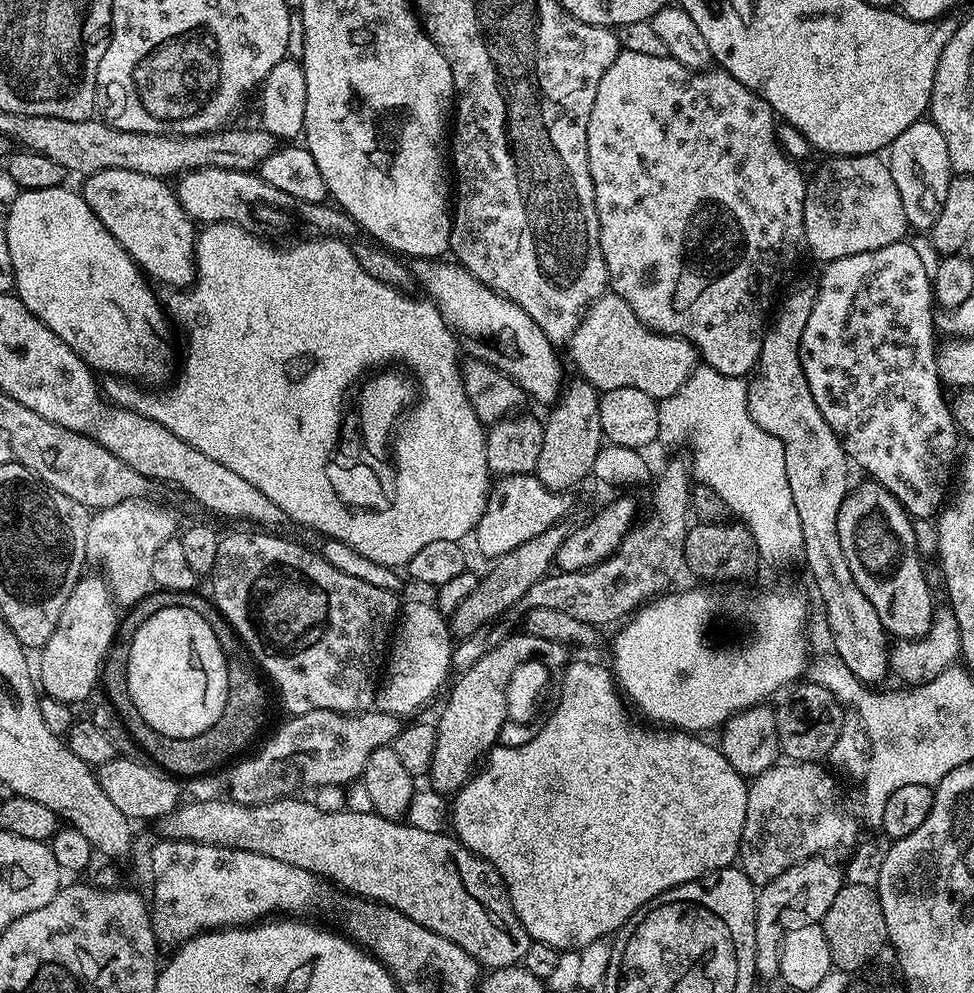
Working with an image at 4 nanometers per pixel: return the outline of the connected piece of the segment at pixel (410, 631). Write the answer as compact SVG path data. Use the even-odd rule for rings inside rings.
M412 600L408 605L401 607L398 612L398 623L394 628L394 639L390 644L390 655L386 660L386 676L388 681L383 681L376 697L375 707L382 712L389 712L401 718L412 718L423 704L428 704L436 696L436 691L444 684L449 669L452 668L452 648L450 647L450 624L432 604L424 600Z

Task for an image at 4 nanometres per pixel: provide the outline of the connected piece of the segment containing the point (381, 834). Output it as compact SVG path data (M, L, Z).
M231 798L223 799L181 803L158 821L159 835L166 840L193 840L266 854L266 858L278 858L278 862L290 862L290 866L298 866L298 870L306 870L333 885L336 883L353 897L385 904L387 908L398 910L406 918L418 922L418 926L426 926L426 930L434 930L434 934L450 938L454 946L462 946L462 950L466 950L466 954L473 956L485 969L505 968L523 961L530 937L518 914L514 914L498 870L465 848L455 835L447 831L418 830L410 823L388 820L373 811L318 810L311 799L277 798L263 804L238 804Z

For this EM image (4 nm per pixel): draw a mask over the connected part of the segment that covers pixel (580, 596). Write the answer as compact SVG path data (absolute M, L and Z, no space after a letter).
M687 459L672 460L664 473L655 477L652 488L652 513L632 525L619 548L602 563L580 572L561 572L543 576L520 599L519 607L562 610L593 626L612 624L631 617L637 608L671 589L684 567L684 539L690 527L690 464Z

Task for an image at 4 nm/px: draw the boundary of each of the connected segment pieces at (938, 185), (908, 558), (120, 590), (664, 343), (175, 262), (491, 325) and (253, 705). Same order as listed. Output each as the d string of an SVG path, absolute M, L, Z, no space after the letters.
M928 118L914 121L894 138L887 149L886 161L901 194L909 229L927 233L938 222L938 214L942 214L942 202L946 202L946 190L954 175L942 130Z
M871 478L863 482L865 484L860 484L857 488L855 485L849 491L838 510L838 542L842 542L842 554L846 554L846 561L849 562L858 589L866 594L874 610L881 616L887 635L897 641L919 640L921 636L927 636L932 625L934 588L925 576L925 562L920 561L920 548L916 545L917 525L913 517L896 501L894 494L890 494L890 490Z
M144 498L118 502L118 506L93 511L88 522L88 560L97 560L104 567L102 572L112 592L112 599L120 606L134 605L153 591L150 569L154 566L154 554L158 554L162 542L173 539L178 532L175 514L160 504L148 502Z
M611 290L586 309L572 335L571 348L572 360L580 371L577 373L600 392L634 386L634 390L646 390L657 402L676 393L678 386L682 386L698 366L697 350L689 340L653 332L626 306L624 299Z
M98 170L83 183L84 201L88 203L90 210L94 210L98 222L102 222L102 226L110 230L110 234L122 245L126 254L130 254L130 258L140 267L145 277L151 278L157 285L169 284L169 289L172 290L183 290L195 281L198 228L180 205L179 198L167 179L150 174L137 174L134 170Z
M444 258L430 260L413 259L410 271L425 288L427 299L435 304L448 327L466 345L473 357L485 360L490 366L502 370L524 391L525 397L537 400L540 404L551 406L562 392L566 375L560 369L557 349L542 334L542 330L512 300L490 290L478 278L474 278L461 264L449 262Z
M196 590L171 592L170 595L164 596L164 600L168 600L171 608L182 606L186 610L194 610L197 618L210 622L210 630L214 630L214 638L218 638L218 646L222 646L224 657L228 660L228 697L222 710L222 718L218 718L218 722L214 722L210 730L194 738L172 738L172 752L151 752L147 756L157 768L177 778L204 776L207 772L222 767L224 763L227 765L241 754L247 753L253 747L252 739L259 734L260 727L264 724L264 711L268 708L268 696L264 693L265 681L257 665L246 655L246 649L240 643L236 631L232 629L231 622L224 618L209 597L207 600L198 593Z

